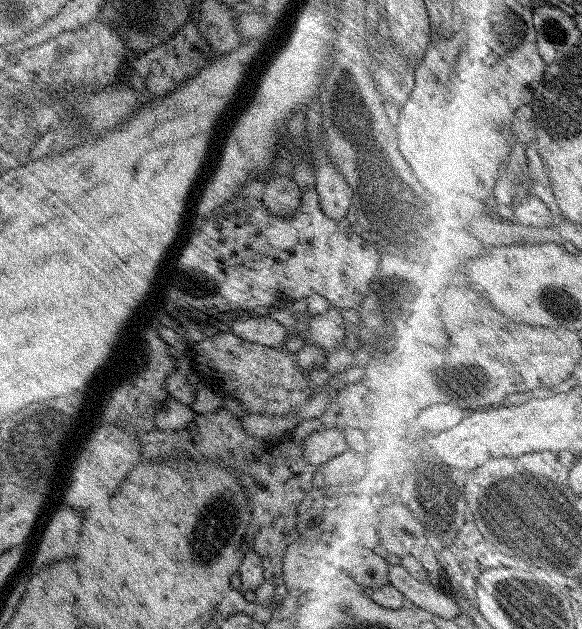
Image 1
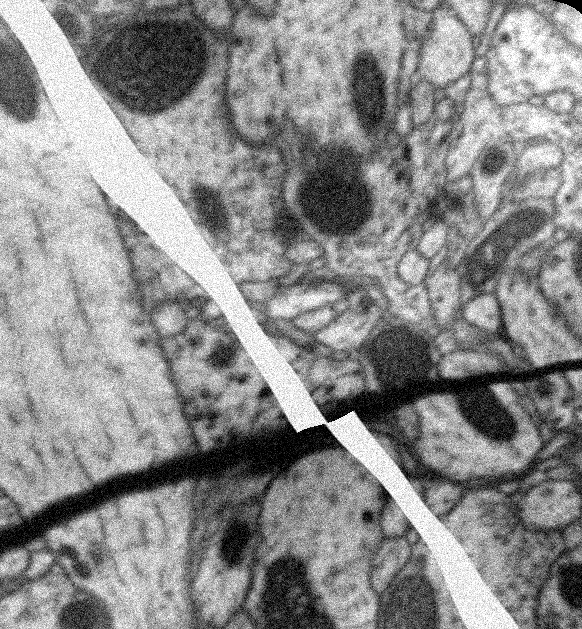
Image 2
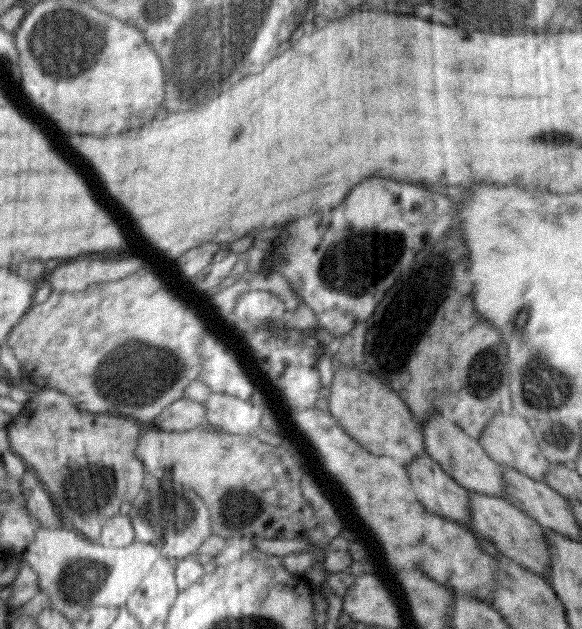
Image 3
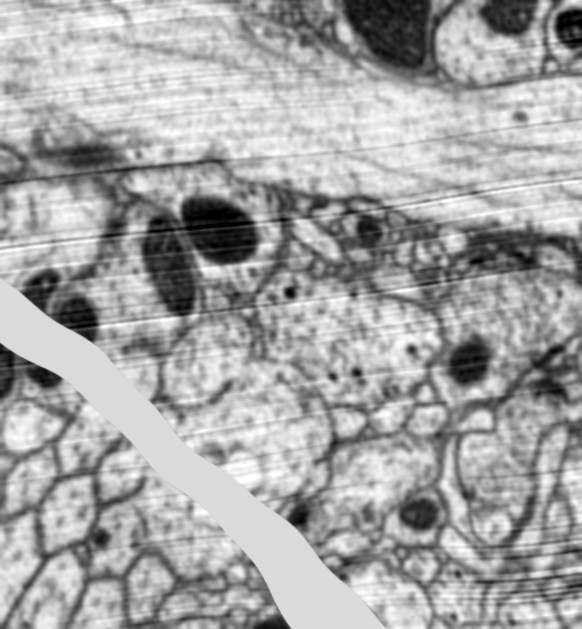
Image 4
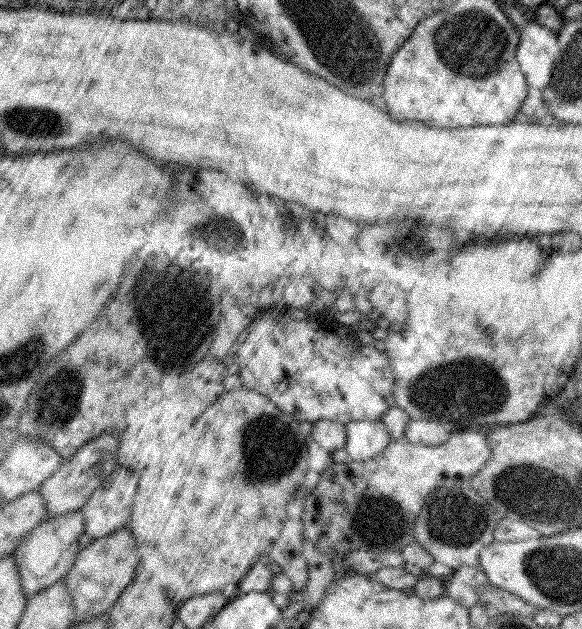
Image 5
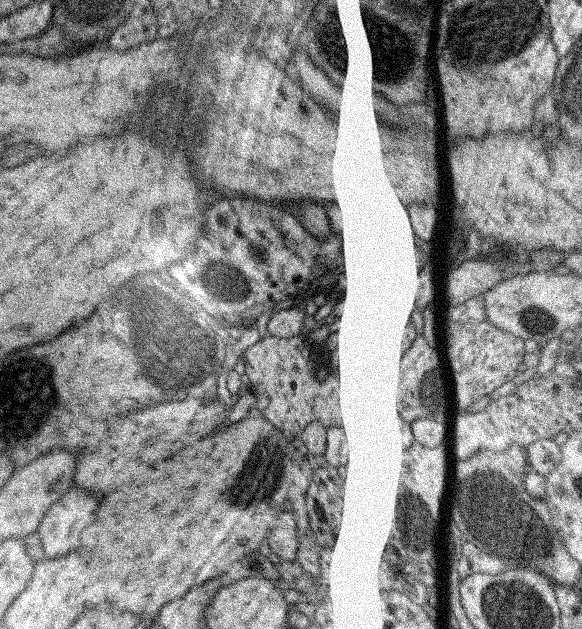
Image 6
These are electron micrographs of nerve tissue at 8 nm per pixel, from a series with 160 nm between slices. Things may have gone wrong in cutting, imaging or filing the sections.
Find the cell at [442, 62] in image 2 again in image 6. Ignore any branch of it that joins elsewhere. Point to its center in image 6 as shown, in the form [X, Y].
[252, 611]

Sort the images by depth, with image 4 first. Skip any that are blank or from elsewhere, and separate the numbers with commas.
4, 3, 5, 6, 1, 2

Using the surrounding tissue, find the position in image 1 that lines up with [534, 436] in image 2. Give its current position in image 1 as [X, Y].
[581, 320]

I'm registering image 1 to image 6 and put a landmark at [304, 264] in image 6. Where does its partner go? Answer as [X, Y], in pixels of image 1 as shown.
[279, 260]

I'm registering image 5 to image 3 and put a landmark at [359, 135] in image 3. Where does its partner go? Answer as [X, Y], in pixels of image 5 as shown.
[196, 128]

